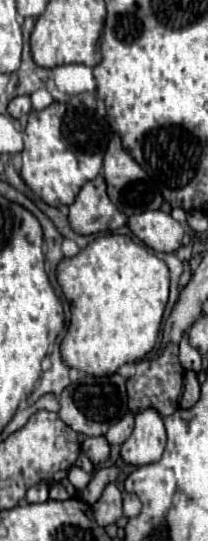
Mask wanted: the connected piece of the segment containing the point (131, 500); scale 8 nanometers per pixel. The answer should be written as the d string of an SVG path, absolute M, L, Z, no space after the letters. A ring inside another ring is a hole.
M124 494L124 516L126 518L132 518L140 512L142 508L142 502L138 500L136 494Z

